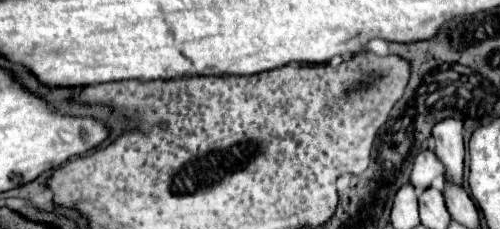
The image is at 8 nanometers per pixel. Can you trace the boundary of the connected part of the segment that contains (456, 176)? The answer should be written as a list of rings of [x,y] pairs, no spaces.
[[[444,118],[432,128],[434,136],[434,152],[442,160],[446,168],[446,176],[452,182],[462,184],[462,170],[464,170],[464,122],[460,118]]]

